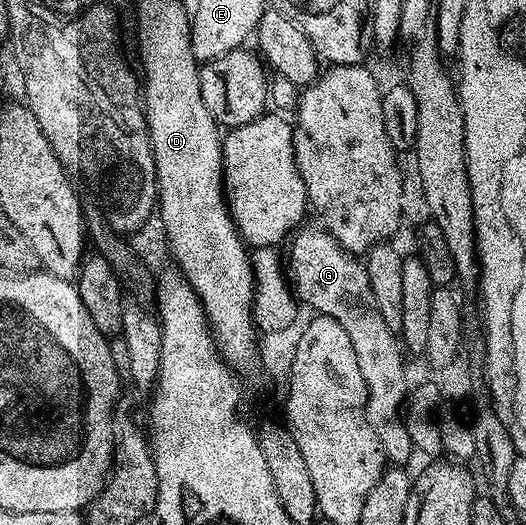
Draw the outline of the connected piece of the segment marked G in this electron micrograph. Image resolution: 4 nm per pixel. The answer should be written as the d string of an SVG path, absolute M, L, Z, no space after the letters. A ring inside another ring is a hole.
M301 225L290 238L292 247L288 250L288 258L286 254L286 274L291 289L303 305L305 302L313 306L316 314L330 316L346 328L354 356L358 356L362 380L366 380L368 385L368 403L364 406L366 420L382 444L385 459L392 464L407 464L414 455L414 447L410 432L406 432L404 427L402 413L404 399L410 389L408 374L404 371L405 351L398 335L386 328L386 320L382 320L382 312L378 312L361 259L343 250L323 225L308 225Z

